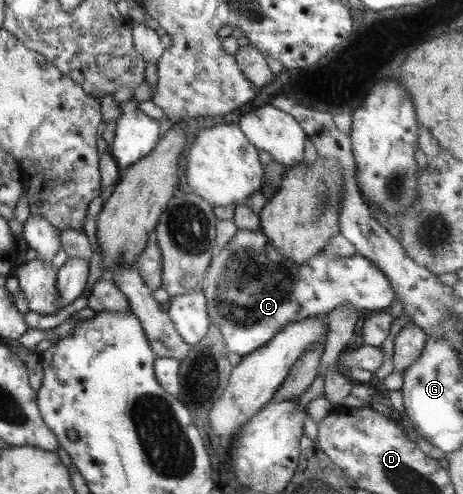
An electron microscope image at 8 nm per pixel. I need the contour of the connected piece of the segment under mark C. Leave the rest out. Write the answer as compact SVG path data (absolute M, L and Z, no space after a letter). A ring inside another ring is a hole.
M260 230L235 231L232 239L219 251L204 274L202 292L206 300L206 311L209 320L221 331L228 352L244 357L256 348L269 342L270 338L283 326L297 322L308 316L325 316L335 305L349 303L357 310L381 310L387 308L394 300L394 291L389 280L367 258L354 254L345 258L327 258L318 252L307 262L295 264L283 258L268 244Z

